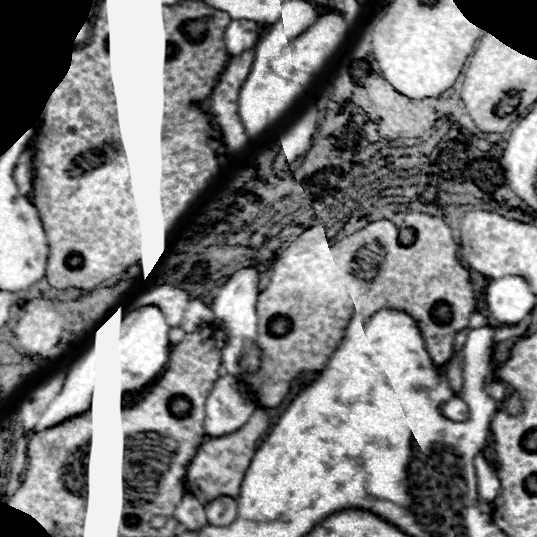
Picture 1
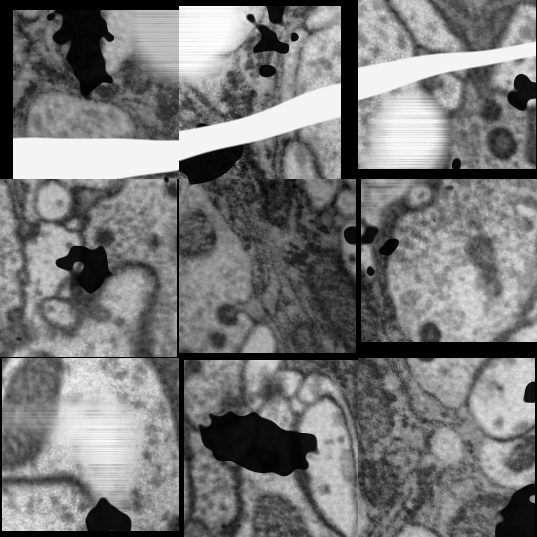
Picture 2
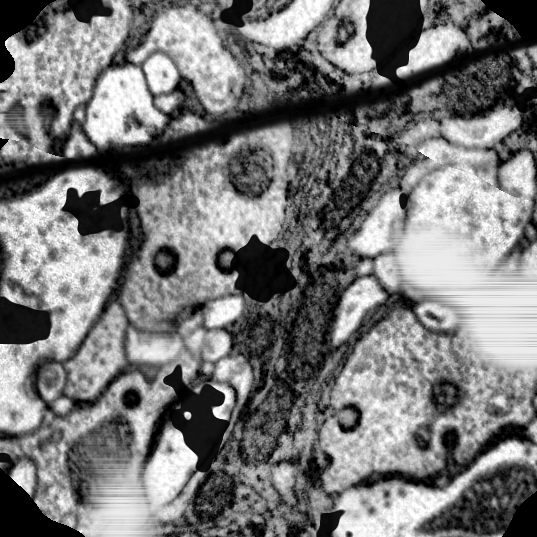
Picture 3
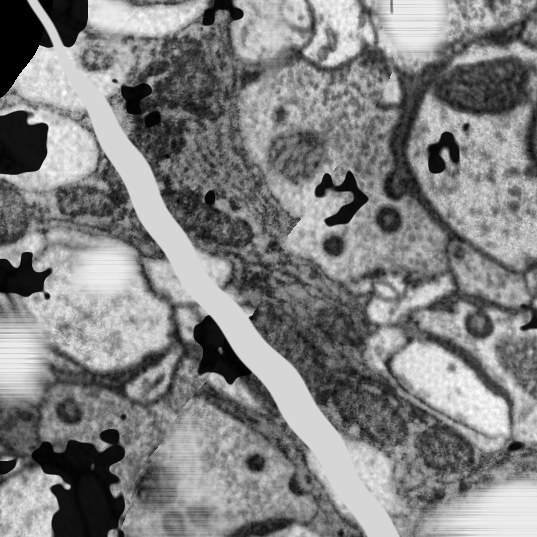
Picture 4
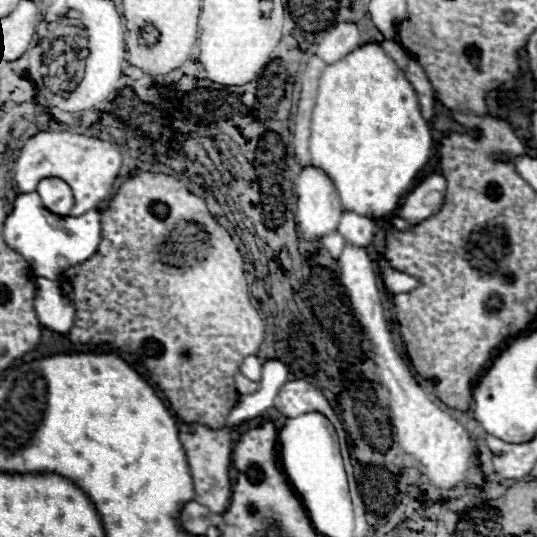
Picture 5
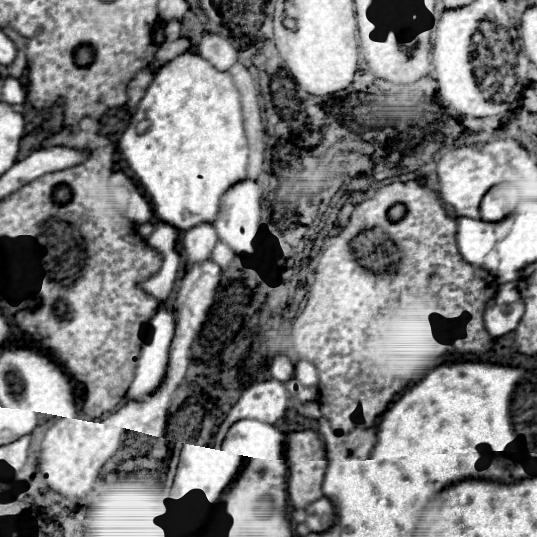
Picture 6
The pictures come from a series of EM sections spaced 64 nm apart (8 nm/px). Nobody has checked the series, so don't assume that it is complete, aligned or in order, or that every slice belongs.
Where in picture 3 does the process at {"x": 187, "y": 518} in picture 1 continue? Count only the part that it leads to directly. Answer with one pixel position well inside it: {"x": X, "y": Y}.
{"x": 60, "y": 407}

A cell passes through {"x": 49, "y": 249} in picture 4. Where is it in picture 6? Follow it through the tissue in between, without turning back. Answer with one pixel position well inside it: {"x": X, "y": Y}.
{"x": 187, "y": 142}

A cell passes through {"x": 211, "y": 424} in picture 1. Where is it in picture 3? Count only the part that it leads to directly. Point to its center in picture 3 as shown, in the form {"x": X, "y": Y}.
{"x": 152, "y": 349}

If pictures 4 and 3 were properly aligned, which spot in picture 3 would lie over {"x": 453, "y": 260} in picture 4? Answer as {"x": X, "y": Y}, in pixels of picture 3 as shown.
{"x": 123, "y": 325}

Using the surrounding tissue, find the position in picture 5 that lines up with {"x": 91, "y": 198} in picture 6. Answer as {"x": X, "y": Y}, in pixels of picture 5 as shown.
{"x": 464, "y": 196}

